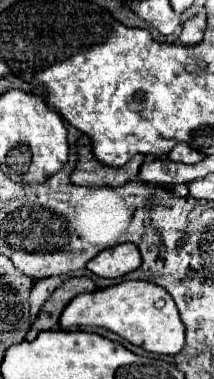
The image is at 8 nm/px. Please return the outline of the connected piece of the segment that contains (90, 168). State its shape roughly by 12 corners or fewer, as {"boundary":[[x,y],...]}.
{"boundary":[[79,136],[75,186],[123,186],[137,178],[145,156],[109,168],[95,160],[91,142]]}

